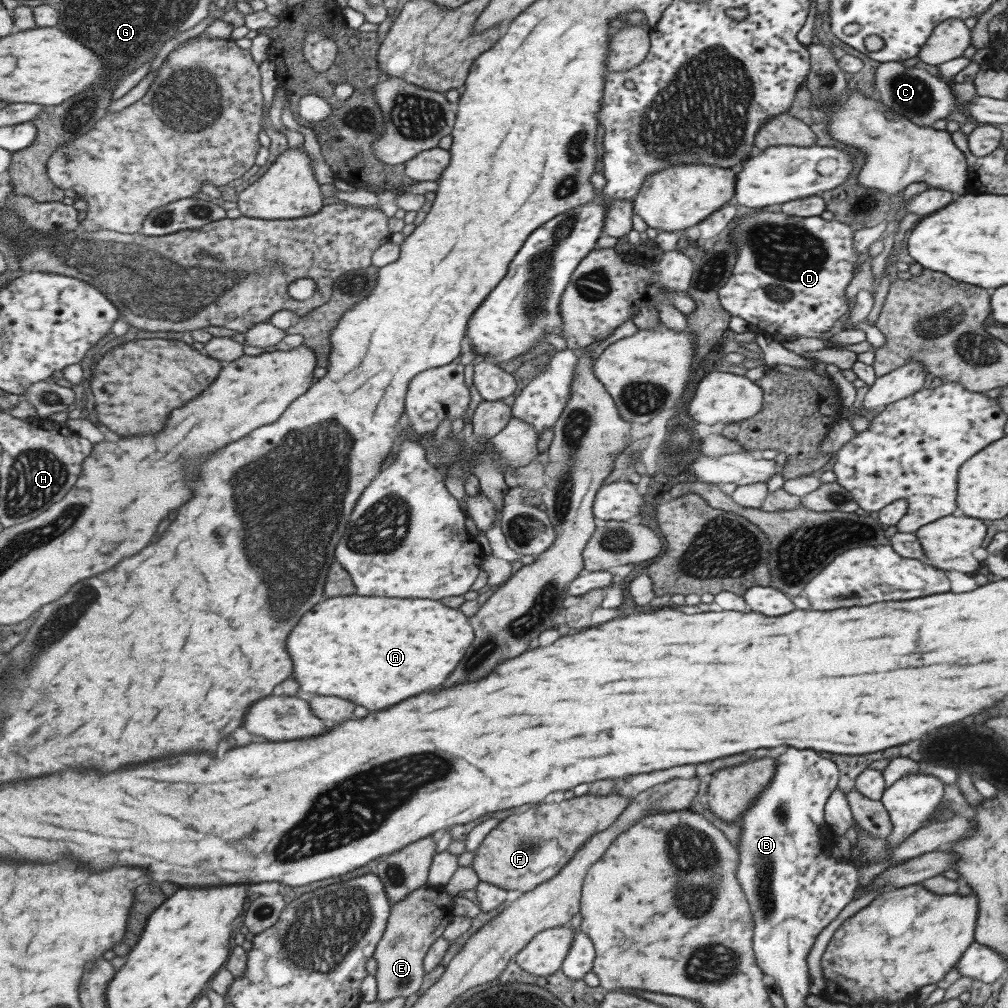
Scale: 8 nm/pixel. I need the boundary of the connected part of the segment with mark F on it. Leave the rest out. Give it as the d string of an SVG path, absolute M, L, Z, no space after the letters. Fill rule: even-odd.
M611 791L607 796L577 796L563 800L559 804L541 804L530 808L522 808L517 814L504 818L489 833L485 835L471 861L471 868L475 871L479 881L483 881L503 890L519 890L522 893L533 890L538 884L555 876L582 844L598 832L605 830L615 822L627 807L628 800L619 793Z

